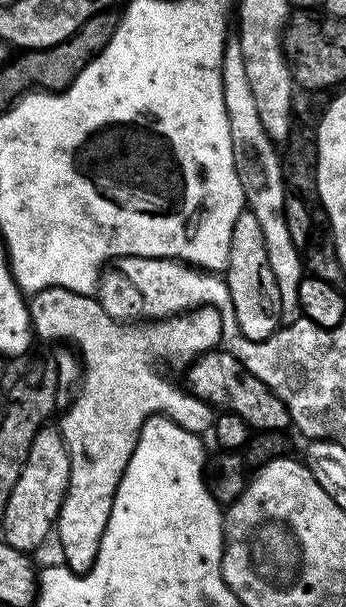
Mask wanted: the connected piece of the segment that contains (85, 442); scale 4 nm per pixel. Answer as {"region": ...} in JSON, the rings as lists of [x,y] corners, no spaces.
{"region":[[[48,288],[47,290],[39,290],[32,293],[31,299],[28,301],[29,306],[29,321],[33,323],[33,334],[38,341],[40,340],[70,340],[71,343],[77,347],[77,352],[81,355],[81,389],[77,392],[77,397],[69,404],[69,409],[65,413],[62,411],[61,424],[59,423],[59,431],[61,436],[65,439],[65,445],[69,451],[69,461],[71,462],[71,474],[69,475],[69,485],[67,486],[67,494],[63,498],[63,506],[61,512],[57,515],[57,522],[55,525],[55,540],[61,543],[61,556],[65,559],[65,564],[73,574],[84,574],[93,568],[95,558],[99,554],[99,542],[103,538],[103,530],[107,530],[107,518],[111,518],[111,506],[115,502],[115,494],[119,482],[123,478],[123,474],[127,470],[127,462],[131,462],[131,454],[133,448],[137,445],[139,434],[143,430],[145,423],[151,419],[152,416],[168,416],[176,424],[183,425],[189,432],[198,434],[205,434],[213,427],[215,419],[214,409],[210,408],[208,404],[202,402],[199,398],[195,398],[186,390],[180,383],[172,384],[165,376],[160,376],[157,373],[157,368],[153,365],[153,359],[161,352],[161,344],[149,332],[128,332],[128,327],[122,326],[117,319],[109,317],[107,311],[103,310],[96,295],[84,296],[75,290],[67,290],[66,288]]]}

